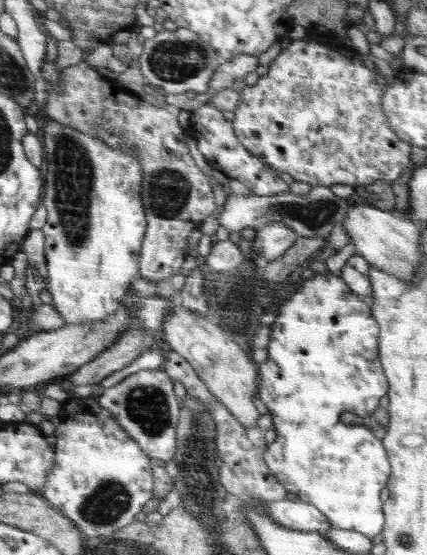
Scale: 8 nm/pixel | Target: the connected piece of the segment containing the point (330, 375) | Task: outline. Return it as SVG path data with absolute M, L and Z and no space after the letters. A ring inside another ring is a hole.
M329 271L325 275L323 275L323 273L315 273L311 276L311 278L308 278L304 280L302 283L298 284L297 291L293 293L286 301L284 301L283 304L279 305L279 314L277 314L275 323L269 327L272 331L270 334L269 343L267 347L267 359L260 364L260 393L257 395L257 398L261 400L261 402L263 402L263 404L268 408L268 412L271 413L271 418L273 419L273 426L275 426L276 430L275 440L271 442L271 444L267 445L264 449L264 458L267 462L267 465L269 466L269 469L271 469L273 475L276 475L276 478L279 479L279 482L283 483L283 485L287 487L289 494L295 494L297 498L300 498L305 502L311 503L313 506L315 506L315 508L317 508L321 513L323 513L323 515L326 516L327 521L331 523L331 527L337 529L356 531L361 534L365 534L365 536L378 539L379 532L381 532L381 528L384 528L383 512L381 512L381 500L379 500L381 496L379 496L379 494L381 494L381 490L385 488L385 484L388 484L388 477L391 475L391 460L388 458L388 453L385 450L383 440L377 438L371 432L371 430L369 430L368 426L361 424L345 424L345 422L341 421L341 414L343 414L343 412L353 412L353 414L357 414L357 416L361 416L363 418L368 417L377 407L380 406L379 399L383 398L383 396L388 395L388 377L384 373L378 355L379 325L377 324L377 322L375 322L375 319L371 315L370 304L364 302L364 300L362 300L358 295L356 295L348 286L348 283L346 283L344 279L342 279L340 276L334 275L331 271Z

